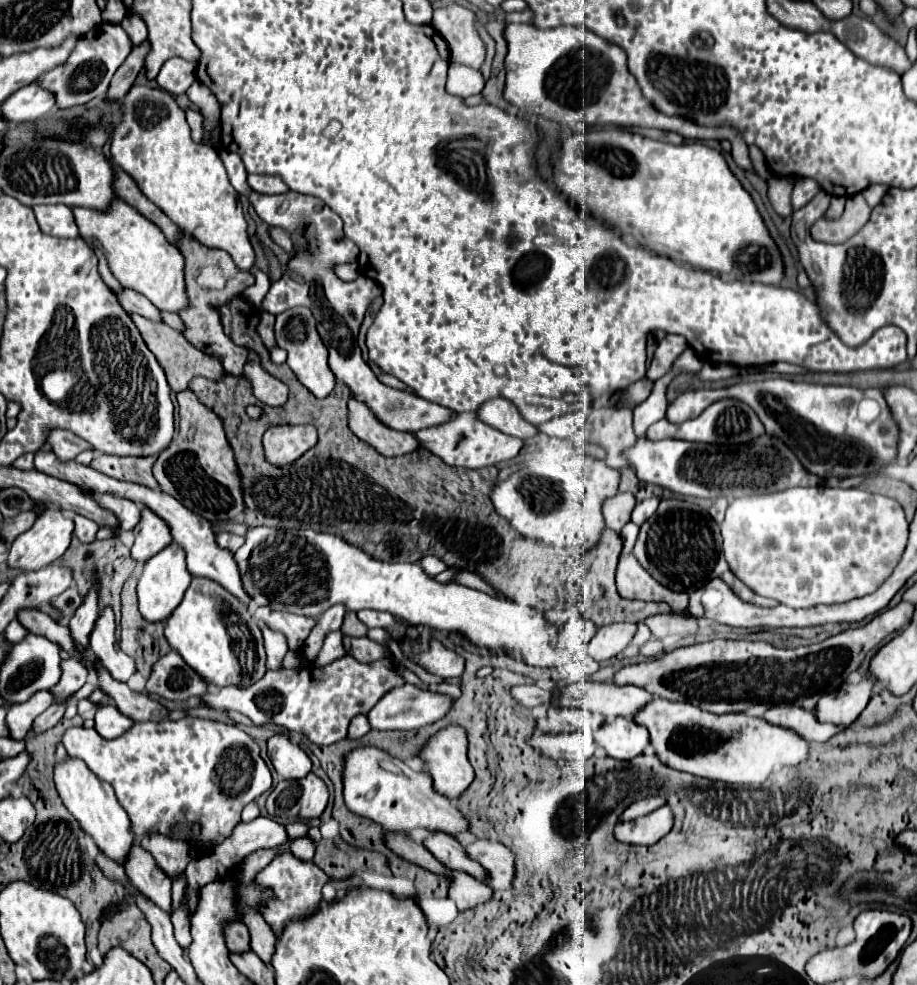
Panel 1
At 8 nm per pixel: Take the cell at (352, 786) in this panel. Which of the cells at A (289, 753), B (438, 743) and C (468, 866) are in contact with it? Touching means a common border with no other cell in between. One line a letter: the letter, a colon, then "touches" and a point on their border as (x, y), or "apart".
A: apart
B: touches (439, 792)
C: touches (443, 832)

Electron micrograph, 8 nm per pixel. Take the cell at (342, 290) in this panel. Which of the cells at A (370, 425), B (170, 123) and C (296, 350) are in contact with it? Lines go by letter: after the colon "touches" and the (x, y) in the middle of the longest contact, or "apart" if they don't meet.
A: touches (378, 418)
B: touches (226, 172)
C: touches (318, 334)

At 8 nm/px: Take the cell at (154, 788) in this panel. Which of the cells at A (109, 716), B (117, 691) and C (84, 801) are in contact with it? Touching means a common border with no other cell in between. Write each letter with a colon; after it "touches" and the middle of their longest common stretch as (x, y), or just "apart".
A: touches (112, 738)
B: touches (150, 721)
C: touches (112, 790)

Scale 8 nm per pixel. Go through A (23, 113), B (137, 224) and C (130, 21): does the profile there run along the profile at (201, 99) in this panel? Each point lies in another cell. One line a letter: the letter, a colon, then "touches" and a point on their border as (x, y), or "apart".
A: apart
B: apart
C: apart

